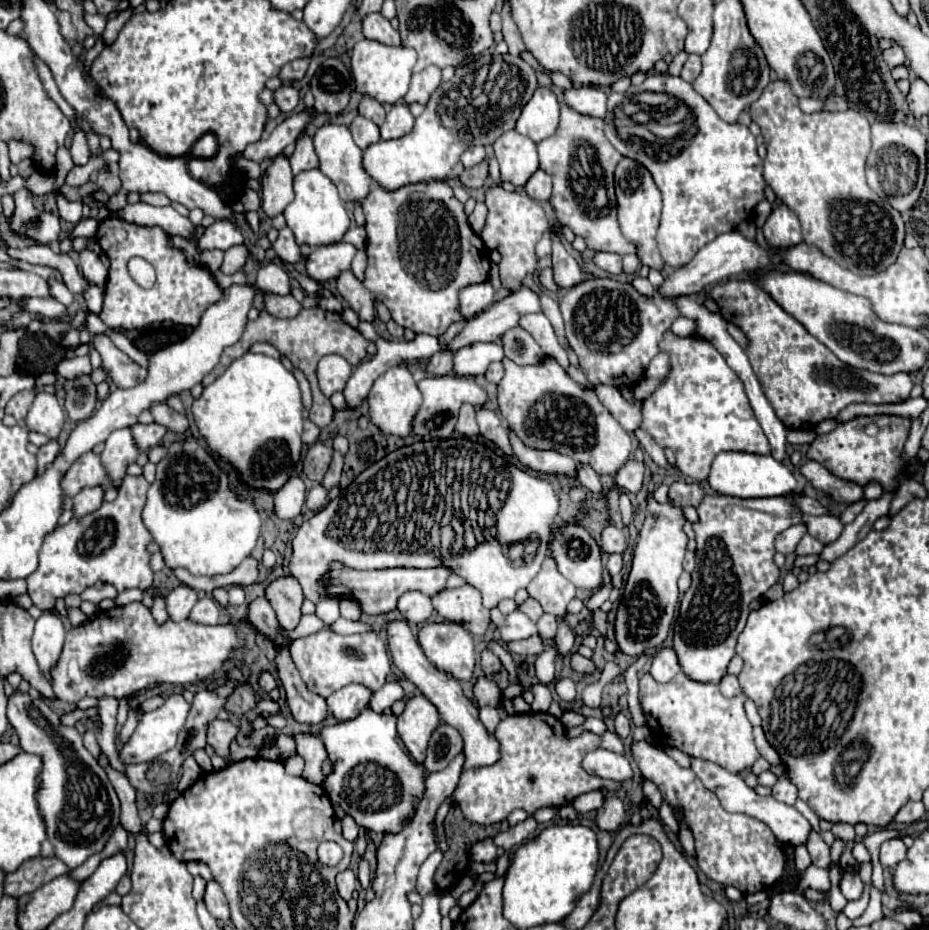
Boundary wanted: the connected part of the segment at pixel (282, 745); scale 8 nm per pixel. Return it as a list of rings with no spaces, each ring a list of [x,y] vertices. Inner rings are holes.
[[[278,736],[278,738],[276,738],[276,746],[278,746],[278,750],[280,750],[280,758],[282,758],[282,760],[286,760],[288,756],[294,756],[294,754],[296,754],[292,736]]]

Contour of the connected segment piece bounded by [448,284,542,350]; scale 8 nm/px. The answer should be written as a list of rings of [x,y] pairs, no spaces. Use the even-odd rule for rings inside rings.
[[[522,284],[518,290],[508,292],[490,308],[468,320],[466,328],[448,346],[460,350],[462,346],[474,342],[496,342],[496,340],[500,342],[504,332],[518,326],[524,314],[534,314],[534,312],[542,312],[540,296],[532,288]]]

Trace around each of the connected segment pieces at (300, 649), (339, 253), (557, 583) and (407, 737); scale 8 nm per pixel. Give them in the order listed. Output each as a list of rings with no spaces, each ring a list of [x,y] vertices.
[[[330,626],[322,628],[316,634],[296,638],[290,642],[290,654],[300,670],[300,676],[310,692],[328,698],[332,692],[340,690],[342,686],[348,686],[352,682],[366,684],[370,690],[378,690],[384,686],[386,676],[390,672],[390,658],[386,652],[384,642],[378,638],[376,632],[364,632],[364,634],[352,634],[342,636],[330,630]]]
[[[338,242],[332,246],[318,246],[306,258],[306,274],[316,282],[336,278],[342,270],[350,268],[354,254],[356,248],[346,242]]]
[[[550,554],[526,590],[534,600],[540,602],[544,612],[554,614],[556,618],[566,616],[566,606],[576,596],[576,586],[558,572],[558,566]]]
[[[412,696],[398,716],[398,734],[416,762],[424,762],[432,732],[440,726],[438,708],[426,696]]]

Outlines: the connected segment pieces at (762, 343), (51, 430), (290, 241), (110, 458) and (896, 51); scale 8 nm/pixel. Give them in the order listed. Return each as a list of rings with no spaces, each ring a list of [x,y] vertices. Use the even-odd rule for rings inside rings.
[[[752,280],[720,282],[712,286],[710,296],[720,306],[724,320],[736,324],[746,334],[746,356],[776,416],[788,430],[814,430],[822,420],[836,418],[838,412],[852,402],[902,402],[912,390],[908,374],[884,376],[870,370],[856,370],[838,360]]]
[[[36,394],[32,408],[26,416],[28,430],[40,432],[48,438],[56,438],[64,426],[64,410],[54,394]]]
[[[286,226],[286,228],[282,228],[282,230],[278,230],[278,238],[276,238],[276,242],[272,244],[272,248],[276,250],[276,256],[280,258],[280,260],[284,260],[284,262],[290,262],[290,264],[296,264],[296,262],[300,262],[300,248],[298,248],[298,244],[294,242],[294,234],[290,232],[290,228]]]
[[[130,428],[114,430],[108,436],[104,452],[102,452],[102,464],[106,464],[106,472],[116,486],[120,486],[122,476],[126,474],[126,466],[136,462],[138,454],[140,454],[140,450],[134,442]]]
[[[892,46],[892,48],[884,50],[884,60],[888,62],[890,68],[894,68],[894,66],[900,66],[900,64],[906,62],[906,54],[900,46]]]

